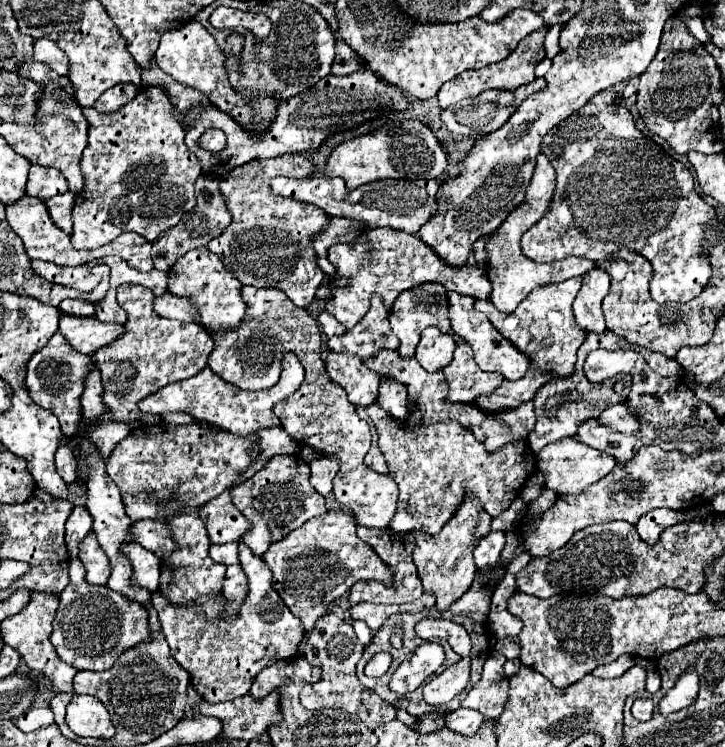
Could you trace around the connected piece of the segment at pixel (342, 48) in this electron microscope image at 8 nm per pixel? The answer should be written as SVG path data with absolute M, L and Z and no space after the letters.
M337 37L339 43L339 51L335 55L335 63L333 63L333 71L331 75L351 75L355 71L359 71L363 67L363 61L359 59L359 55L355 55L355 51L351 51L351 47L347 47L343 43L343 39Z

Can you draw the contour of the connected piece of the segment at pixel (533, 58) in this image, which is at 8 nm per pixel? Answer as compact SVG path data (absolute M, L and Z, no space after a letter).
M543 27L543 29L539 29L539 31L533 31L533 33L527 35L527 37L517 45L517 49L515 49L509 57L505 57L503 61L485 65L483 69L463 71L463 73L459 73L455 79L447 81L447 83L439 89L439 93L437 93L439 107L441 107L441 109L447 109L449 105L455 105L455 103L463 101L465 97L475 97L475 95L479 95L479 93L485 91L485 89L507 89L507 91L515 91L517 87L531 83L531 81L535 79L535 67L537 67L537 63L545 59L545 47L543 47L545 33L547 33L547 27Z

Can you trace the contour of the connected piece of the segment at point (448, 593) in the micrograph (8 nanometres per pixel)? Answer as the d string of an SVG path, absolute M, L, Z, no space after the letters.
M473 495L465 497L465 503L457 509L453 519L443 527L439 535L425 535L423 531L415 531L417 547L413 553L413 561L417 565L425 591L433 593L437 599L435 601L437 611L441 613L447 611L447 607L455 603L467 591L467 587L471 587L473 577L477 573L473 561L473 549L477 539L481 539L489 531L491 531L491 517L483 511L481 503Z

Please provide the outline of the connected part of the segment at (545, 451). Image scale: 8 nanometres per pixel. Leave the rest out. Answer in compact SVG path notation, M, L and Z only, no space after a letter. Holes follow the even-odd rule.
M566 437L559 441L549 443L537 455L537 467L545 473L547 489L553 489L557 495L567 493L581 493L601 477L605 477L615 467L615 457L603 453L599 449L589 449L584 443L576 441L573 437ZM555 457L555 461L553 461Z

